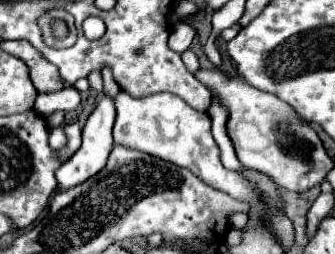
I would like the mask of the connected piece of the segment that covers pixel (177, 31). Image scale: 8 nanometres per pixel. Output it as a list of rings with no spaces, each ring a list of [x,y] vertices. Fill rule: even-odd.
[[[179,22],[173,26],[171,30],[171,36],[169,36],[169,48],[177,54],[183,54],[189,46],[191,46],[191,40],[195,36],[195,28],[187,22]]]

